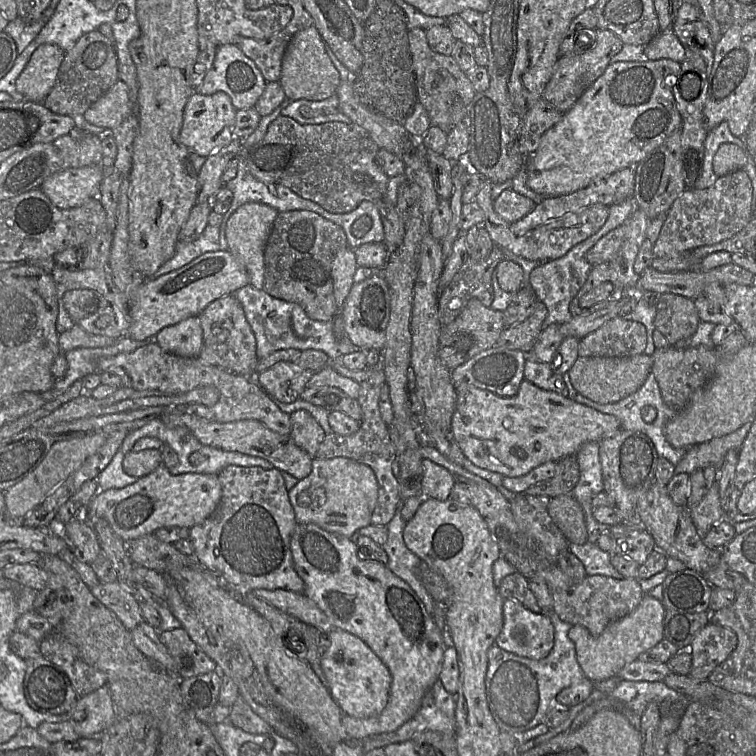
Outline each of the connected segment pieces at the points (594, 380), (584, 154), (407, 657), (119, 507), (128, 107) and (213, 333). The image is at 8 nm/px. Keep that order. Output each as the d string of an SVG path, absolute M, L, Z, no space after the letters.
M646 354L625 357L579 356L567 373L572 386L579 394L596 403L609 404L638 391L650 374L652 364L652 356Z
M669 59L609 64L562 119L541 137L537 150L526 162L528 187L544 198L560 196L586 187L621 169L635 167L681 125L672 93L679 72L680 63Z
M299 523L292 534L290 548L295 570L304 582L303 593L325 613L334 629L345 630L364 641L387 666L392 677L387 705L379 715L369 718L343 715L342 726L346 734L364 740L397 730L417 713L423 698L439 679L446 649L441 629L412 588L385 564L361 557L350 538L323 530L313 523Z
M162 463L153 472L138 478L135 483L124 488L99 491L83 510L81 516L88 522L92 518L105 519L113 531L126 543L129 543L142 536L153 534L159 528L170 526L191 528L202 523L217 507L221 493L221 484L217 474L183 473L173 475Z
M118 79L89 109L83 117L88 123L110 132L134 112L129 98L129 88Z
M228 295L213 301L198 315L198 319L203 330L202 347L198 358L205 364L236 375L254 376L260 360L256 355L255 335L237 298Z

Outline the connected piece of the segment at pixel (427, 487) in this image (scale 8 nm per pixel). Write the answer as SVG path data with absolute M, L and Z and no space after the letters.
M426 458L422 460L422 468L422 494L424 498L435 498L438 500L450 498L455 484L452 474L443 466Z

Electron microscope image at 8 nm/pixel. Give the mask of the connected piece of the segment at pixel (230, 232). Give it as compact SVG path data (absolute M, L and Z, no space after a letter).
M249 202L241 205L226 223L228 251L244 265L249 275L249 284L257 290L264 286L264 250L278 214L276 209L266 204Z

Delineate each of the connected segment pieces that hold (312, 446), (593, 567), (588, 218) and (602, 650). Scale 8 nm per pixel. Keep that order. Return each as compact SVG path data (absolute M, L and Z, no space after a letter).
M296 410L290 413L291 430L289 436L294 443L315 457L319 445L326 433L316 419L306 410Z
M586 542L582 545L569 543L568 549L581 560L587 575L603 575L615 579L624 578L611 564L611 553L601 550L596 543Z
M483 179L483 184L475 197L476 202L484 213L482 226L487 229L495 245L528 260L545 262L564 256L575 245L596 233L605 224L609 215L609 206L600 203L594 204L551 219L527 231L524 235L517 236L512 232L511 224L503 220L494 210L491 198L492 188L493 183Z
M644 594L639 605L631 613L611 622L598 636L592 635L584 626L572 625L568 637L575 644L576 658L585 677L592 682L600 682L616 676L625 665L664 639L665 611L661 601Z

